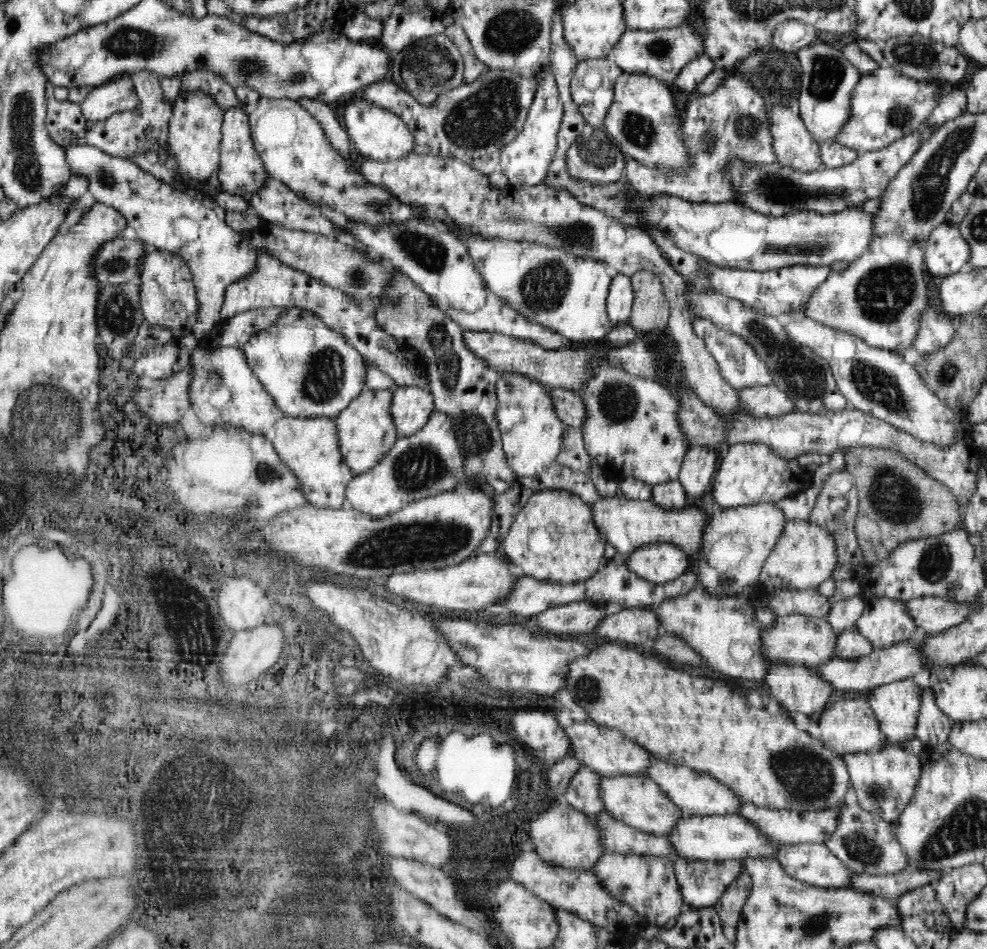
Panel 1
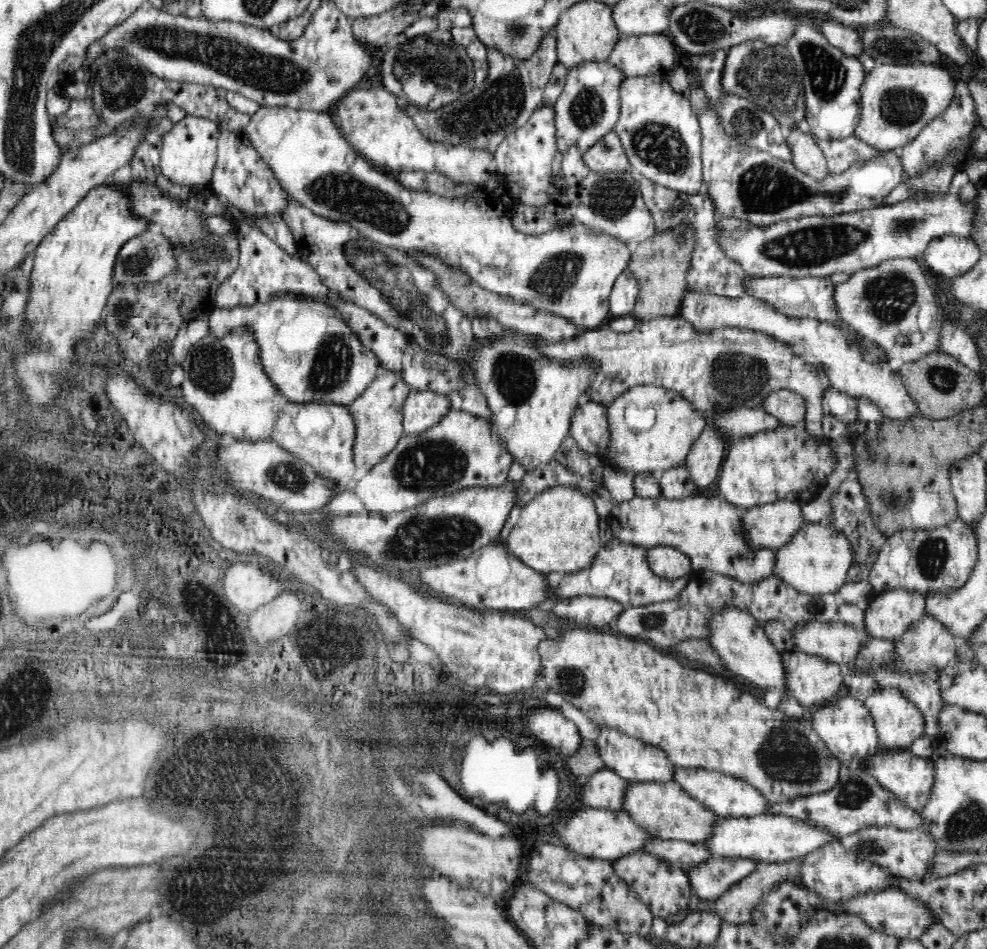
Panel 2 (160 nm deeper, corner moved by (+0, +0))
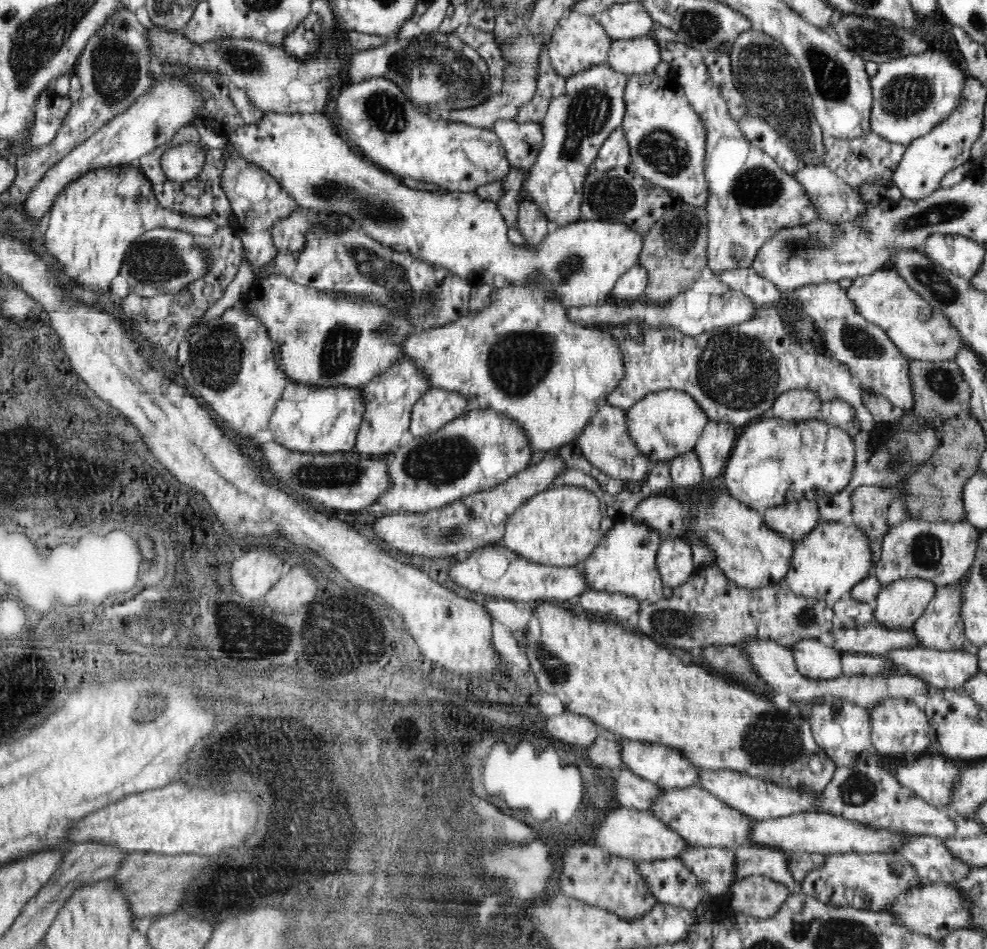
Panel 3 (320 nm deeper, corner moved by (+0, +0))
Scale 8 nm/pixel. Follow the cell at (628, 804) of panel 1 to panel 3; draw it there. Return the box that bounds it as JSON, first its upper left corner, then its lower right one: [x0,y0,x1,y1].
[649,784,752,849]

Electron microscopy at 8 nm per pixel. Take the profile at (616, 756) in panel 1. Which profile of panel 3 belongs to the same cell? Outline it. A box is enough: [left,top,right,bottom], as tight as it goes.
[620,740,700,790]

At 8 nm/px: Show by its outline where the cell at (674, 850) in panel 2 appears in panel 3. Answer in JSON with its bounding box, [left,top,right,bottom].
[677,846,740,898]

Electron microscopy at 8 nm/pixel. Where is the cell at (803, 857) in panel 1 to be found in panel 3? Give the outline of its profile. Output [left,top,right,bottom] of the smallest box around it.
[799,851,920,911]

